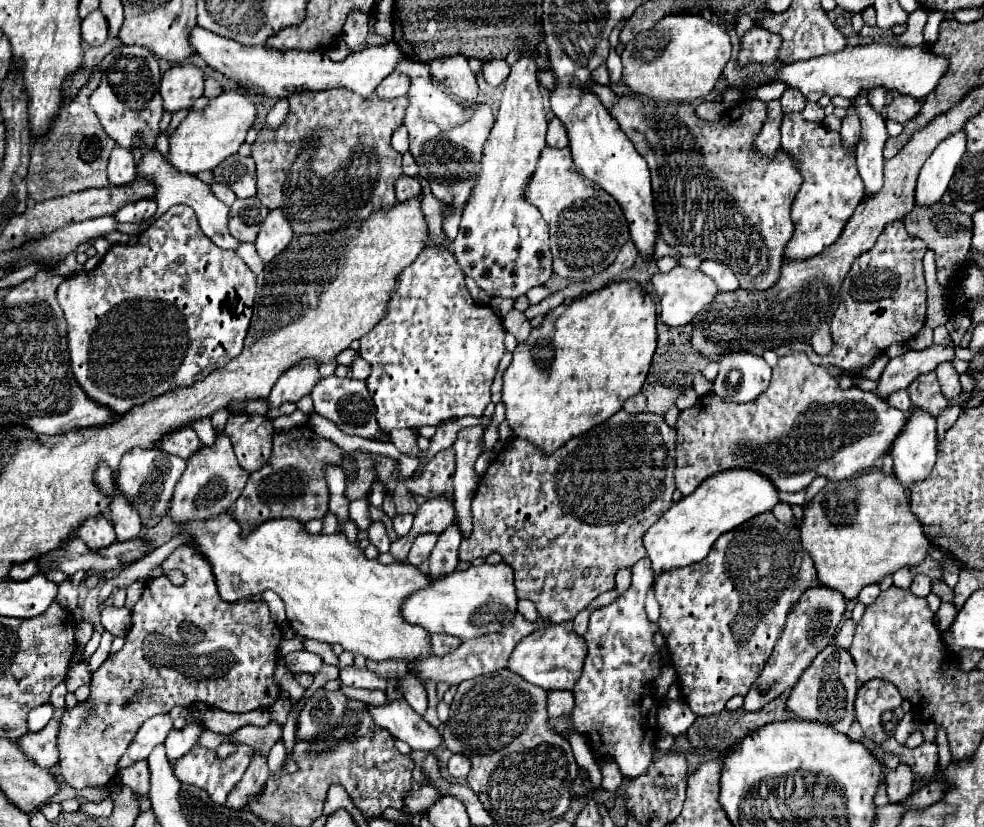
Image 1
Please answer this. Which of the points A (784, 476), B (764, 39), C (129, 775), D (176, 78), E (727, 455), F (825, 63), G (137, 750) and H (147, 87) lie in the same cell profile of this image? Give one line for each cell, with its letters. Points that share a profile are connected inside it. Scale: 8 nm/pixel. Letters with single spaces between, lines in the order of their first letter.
A E
B
C
D
F
G
H

